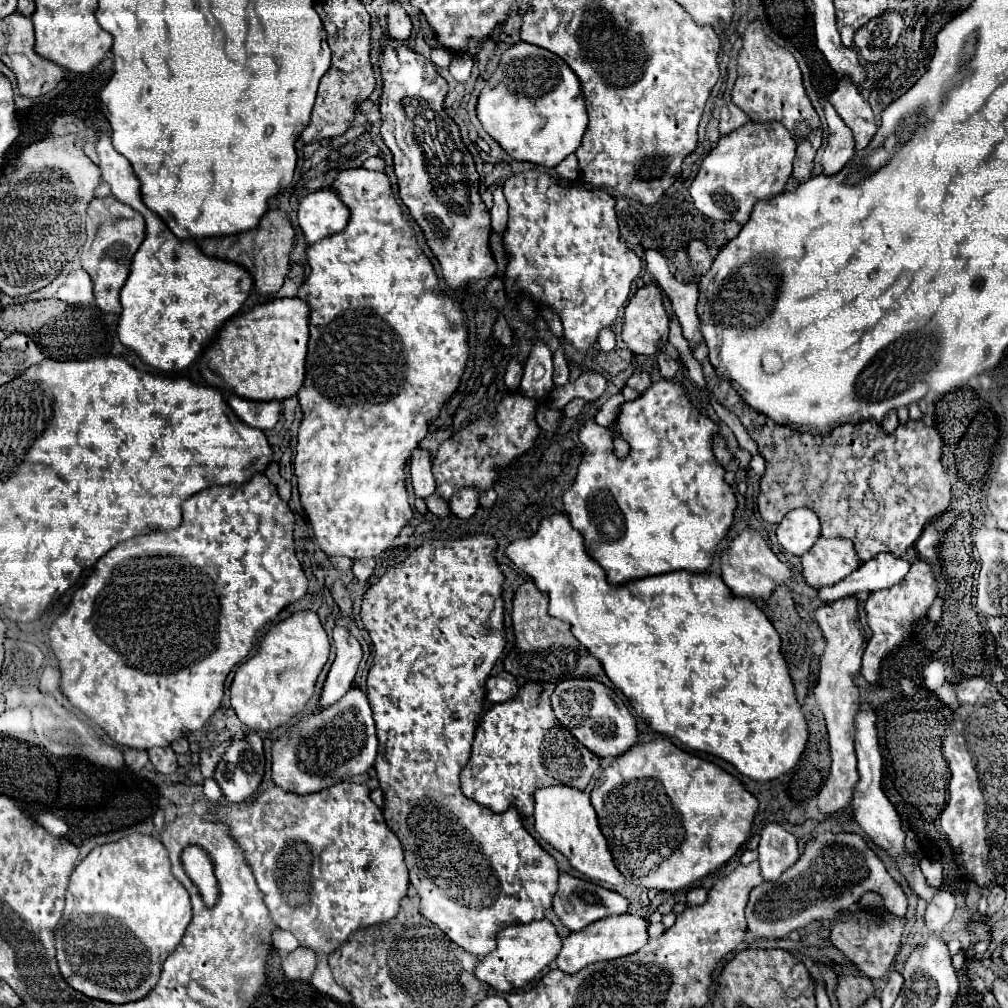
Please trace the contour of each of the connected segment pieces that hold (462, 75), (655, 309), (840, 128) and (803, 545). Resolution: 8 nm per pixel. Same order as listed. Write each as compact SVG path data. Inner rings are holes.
M454 54L454 58L452 58L452 64L450 64L450 74L452 74L452 78L456 80L456 82L466 82L468 78L470 78L470 72L472 72L472 64L474 64L474 60L472 60L472 56L470 54Z
M656 284L636 290L624 308L622 340L634 354L652 356L668 342L668 314Z
M832 104L824 106L826 112L826 122L828 122L828 146L822 156L822 166L824 174L832 176L844 168L844 164L852 158L854 154L854 138L850 128L842 122L838 112L834 110Z
M796 508L788 512L784 520L778 524L776 536L786 552L802 556L812 548L812 544L820 536L818 516L808 508Z

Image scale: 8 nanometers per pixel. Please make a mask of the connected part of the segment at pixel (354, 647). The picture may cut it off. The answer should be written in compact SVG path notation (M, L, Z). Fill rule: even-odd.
M334 626L332 640L336 646L336 658L332 662L332 668L328 672L328 678L324 682L324 690L320 696L320 706L328 708L330 704L338 702L354 682L358 664L362 660L362 648L360 642L354 638L352 632L348 632L342 626Z

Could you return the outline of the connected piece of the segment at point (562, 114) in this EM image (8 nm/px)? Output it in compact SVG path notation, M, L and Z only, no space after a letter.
M526 42L502 54L496 72L478 96L476 112L482 128L508 156L546 168L558 166L580 146L588 124L576 74L556 54Z

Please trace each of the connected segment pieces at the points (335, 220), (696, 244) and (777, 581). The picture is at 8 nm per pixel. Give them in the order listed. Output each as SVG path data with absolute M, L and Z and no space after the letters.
M322 188L318 192L304 196L298 208L298 224L308 244L314 244L342 230L348 222L348 216L350 210L342 204L334 188Z
M694 239L689 242L687 254L691 268L696 271L699 267L702 269L702 275L711 267L714 258L707 251L705 243L701 240Z
M744 528L722 554L722 580L736 596L766 600L776 590L776 586L786 584L790 578L790 568L776 558L776 554L766 544L764 536L754 528Z

